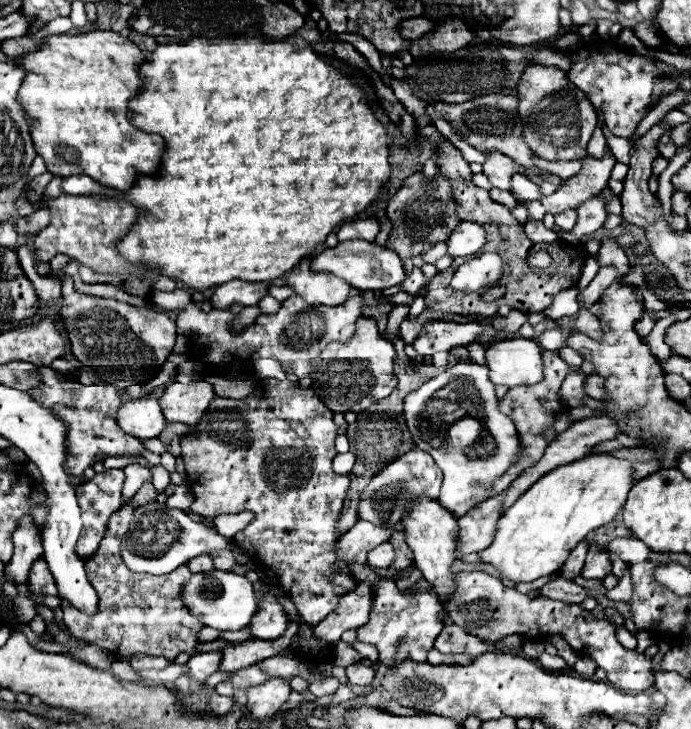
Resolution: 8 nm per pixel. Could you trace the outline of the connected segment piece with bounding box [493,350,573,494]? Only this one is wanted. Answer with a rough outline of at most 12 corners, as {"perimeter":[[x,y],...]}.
{"perimeter":[[543,350],[545,378],[499,402],[525,440],[521,458],[495,482],[499,494],[571,426],[559,400],[573,372]]}

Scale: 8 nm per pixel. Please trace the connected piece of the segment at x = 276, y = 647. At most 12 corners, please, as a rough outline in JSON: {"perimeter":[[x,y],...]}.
{"perimeter":[[297,624],[273,642],[251,638],[223,650],[219,670],[235,674],[285,652]]}

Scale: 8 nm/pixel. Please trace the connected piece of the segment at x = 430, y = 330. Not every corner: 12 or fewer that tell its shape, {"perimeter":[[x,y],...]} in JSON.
{"perimeter":[[429,322],[413,348],[421,356],[473,344],[483,322]]}

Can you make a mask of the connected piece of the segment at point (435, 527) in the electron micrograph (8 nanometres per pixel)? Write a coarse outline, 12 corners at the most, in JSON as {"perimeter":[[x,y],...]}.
{"perimeter":[[417,498],[403,514],[415,566],[441,604],[455,590],[457,518]]}

